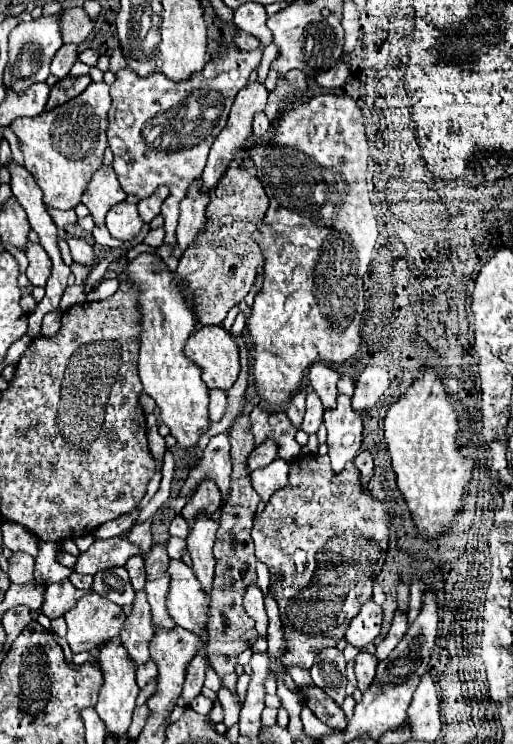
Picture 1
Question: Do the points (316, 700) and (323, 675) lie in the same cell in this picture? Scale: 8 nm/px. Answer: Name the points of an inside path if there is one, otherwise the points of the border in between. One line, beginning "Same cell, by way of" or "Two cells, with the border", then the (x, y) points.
Two cells, with the border (313, 685), (324, 690), (331, 698), (337, 701), (337, 704), (341, 705)

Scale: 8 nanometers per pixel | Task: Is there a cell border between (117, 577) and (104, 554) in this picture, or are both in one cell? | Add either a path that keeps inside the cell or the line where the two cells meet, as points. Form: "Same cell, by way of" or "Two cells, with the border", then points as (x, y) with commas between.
Two cells, with the border (93, 576), (95, 576), (95, 574), (97, 574), (97, 572), (100, 572), (101, 570), (107, 570), (107, 568), (112, 568), (115, 566), (125, 567)

